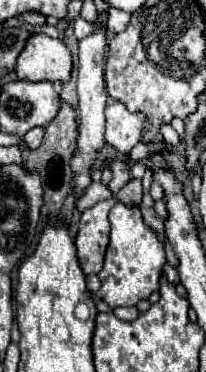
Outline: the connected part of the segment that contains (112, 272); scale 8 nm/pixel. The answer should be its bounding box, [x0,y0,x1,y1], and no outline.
[97,202,165,308]

